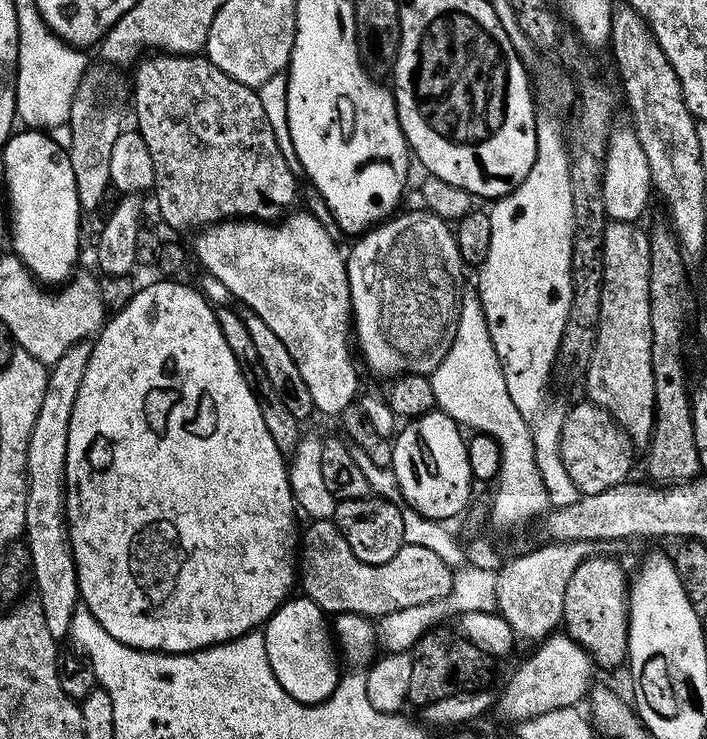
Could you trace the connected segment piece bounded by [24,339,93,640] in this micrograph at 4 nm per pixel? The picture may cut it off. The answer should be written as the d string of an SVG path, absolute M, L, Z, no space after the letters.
M79 340L51 365L45 397L35 418L30 442L25 448L25 491L27 494L24 538L28 546L30 574L36 582L36 599L42 606L46 626L57 640L68 636L73 614L78 610L79 588L67 534L67 484L65 482L66 447L69 441L70 415L82 384L86 364L90 362L93 341Z

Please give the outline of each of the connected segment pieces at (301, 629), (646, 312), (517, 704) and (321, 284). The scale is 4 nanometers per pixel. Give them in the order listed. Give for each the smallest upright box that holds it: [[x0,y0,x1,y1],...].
[[263,596,342,704],[582,220,656,445],[494,634,594,722],[195,212,358,418]]

